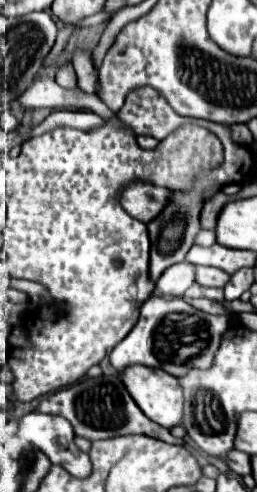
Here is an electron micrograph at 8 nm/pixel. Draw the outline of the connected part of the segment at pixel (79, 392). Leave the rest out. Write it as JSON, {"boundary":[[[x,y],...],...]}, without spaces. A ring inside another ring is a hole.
{"boundary":[[[100,376],[100,378],[82,378],[80,382],[62,388],[54,394],[50,394],[48,398],[44,398],[38,406],[38,412],[46,412],[46,414],[58,414],[64,416],[66,420],[70,420],[74,434],[82,436],[90,442],[94,440],[104,440],[104,438],[114,438],[114,436],[122,436],[122,434],[144,434],[144,436],[152,436],[158,438],[162,442],[174,442],[174,444],[182,444],[180,438],[174,438],[170,434],[170,430],[166,430],[164,426],[158,426],[156,422],[152,422],[138,406],[136,402],[130,398],[130,394],[126,392],[122,380],[118,376]]]}

